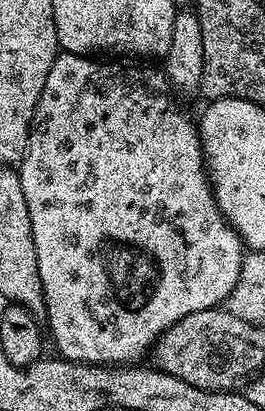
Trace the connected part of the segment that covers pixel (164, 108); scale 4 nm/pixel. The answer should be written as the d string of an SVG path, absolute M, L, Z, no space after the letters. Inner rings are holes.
M60 51L53 66L49 66L49 78L45 78L45 90L41 90L41 98L35 107L31 119L31 129L27 135L27 149L23 161L17 165L21 178L21 194L25 194L25 206L29 206L29 222L33 226L33 246L37 250L37 270L43 283L43 307L45 309L46 331L55 339L55 348L60 357L78 361L79 332L101 333L101 321L94 313L103 311L105 305L99 300L99 276L91 276L91 272L99 272L99 260L167 260L167 252L171 252L171 268L175 272L163 272L161 284L171 284L171 294L179 294L184 288L187 292L199 292L208 288L211 292L226 294L237 286L237 278L241 274L241 266L245 255L242 238L227 223L221 210L215 204L215 196L211 192L211 182L207 175L207 165L203 162L203 147L199 141L199 129L194 119L190 120L175 105L176 97L169 91L166 76L158 67L126 68L126 63L102 64L102 59L92 58L78 52Z

